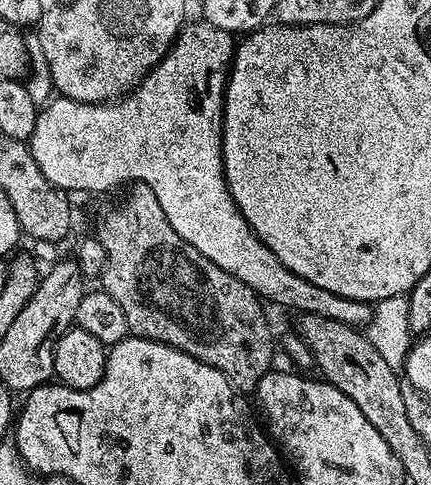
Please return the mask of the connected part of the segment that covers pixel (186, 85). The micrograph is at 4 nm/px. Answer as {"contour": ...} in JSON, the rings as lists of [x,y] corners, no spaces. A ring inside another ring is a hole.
{"contour":[[[204,19],[198,21],[198,25],[189,23],[182,28],[165,58],[124,97],[99,105],[79,103],[63,96],[50,100],[38,112],[31,138],[35,163],[39,163],[39,171],[43,171],[54,187],[74,194],[105,193],[123,181],[151,187],[151,191],[155,191],[155,199],[159,199],[159,207],[163,207],[163,215],[167,215],[167,223],[171,223],[171,227],[175,227],[175,231],[179,231],[179,235],[183,235],[183,239],[187,239],[199,255],[207,255],[215,267],[223,267],[223,271],[247,283],[258,298],[266,302],[269,300],[273,305],[282,305],[285,309],[297,309],[298,314],[310,313],[345,321],[345,312],[351,309],[351,302],[331,291],[323,291],[323,287],[315,287],[315,283],[307,283],[307,279],[283,267],[283,263],[279,263],[279,255],[257,238],[233,202],[223,171],[221,132],[225,84],[229,68],[233,66],[235,37],[230,30],[210,25]]]}

